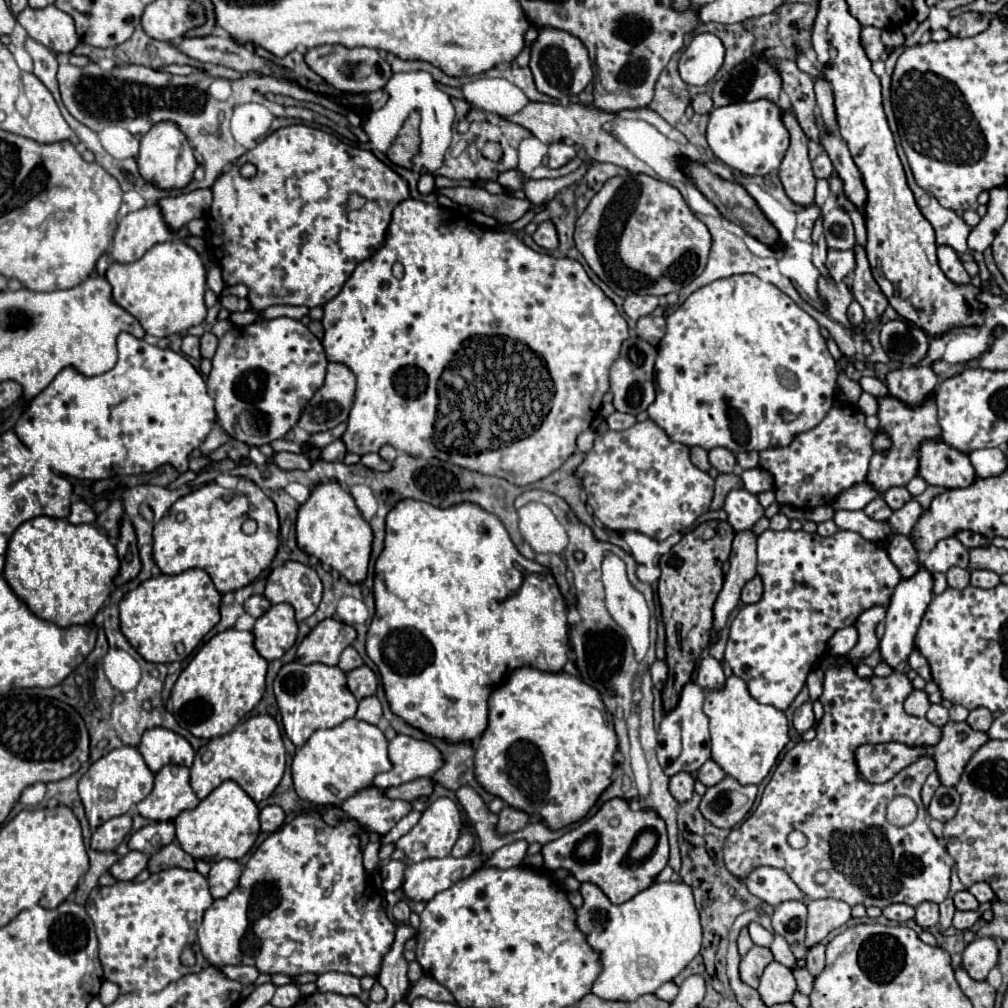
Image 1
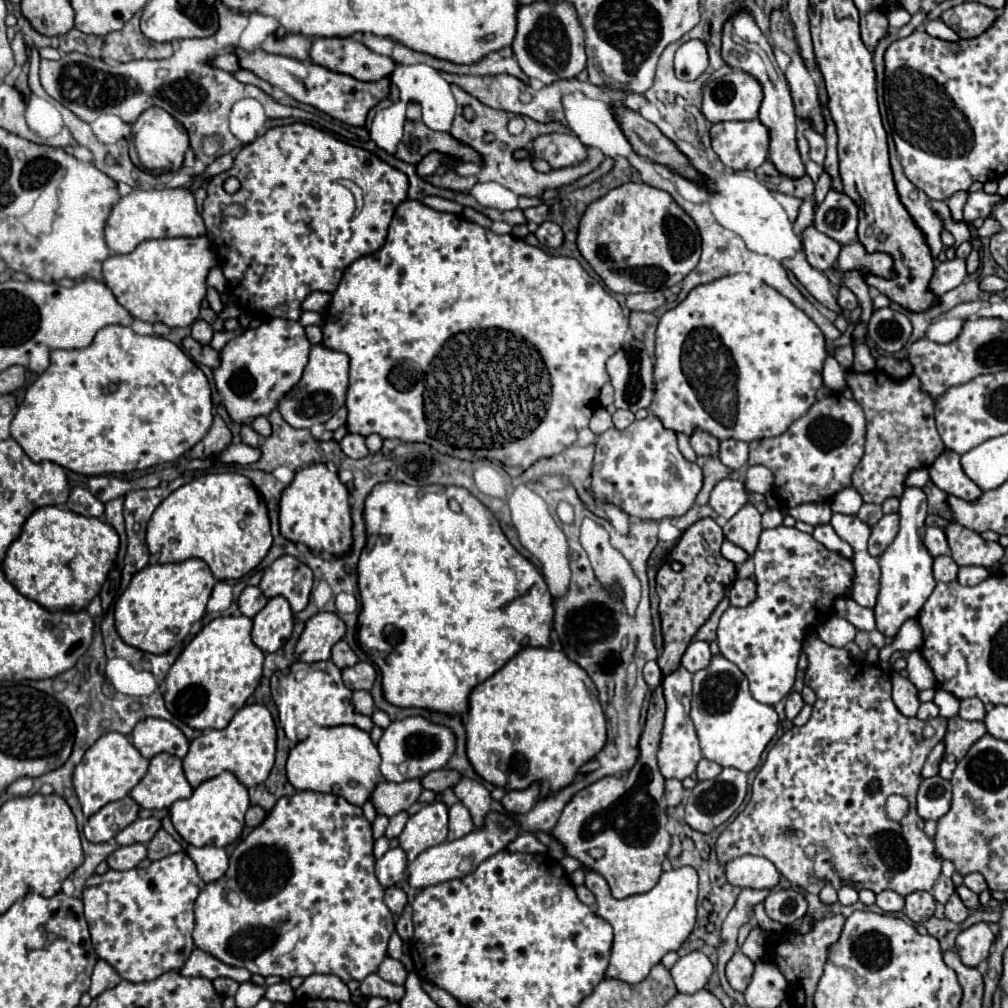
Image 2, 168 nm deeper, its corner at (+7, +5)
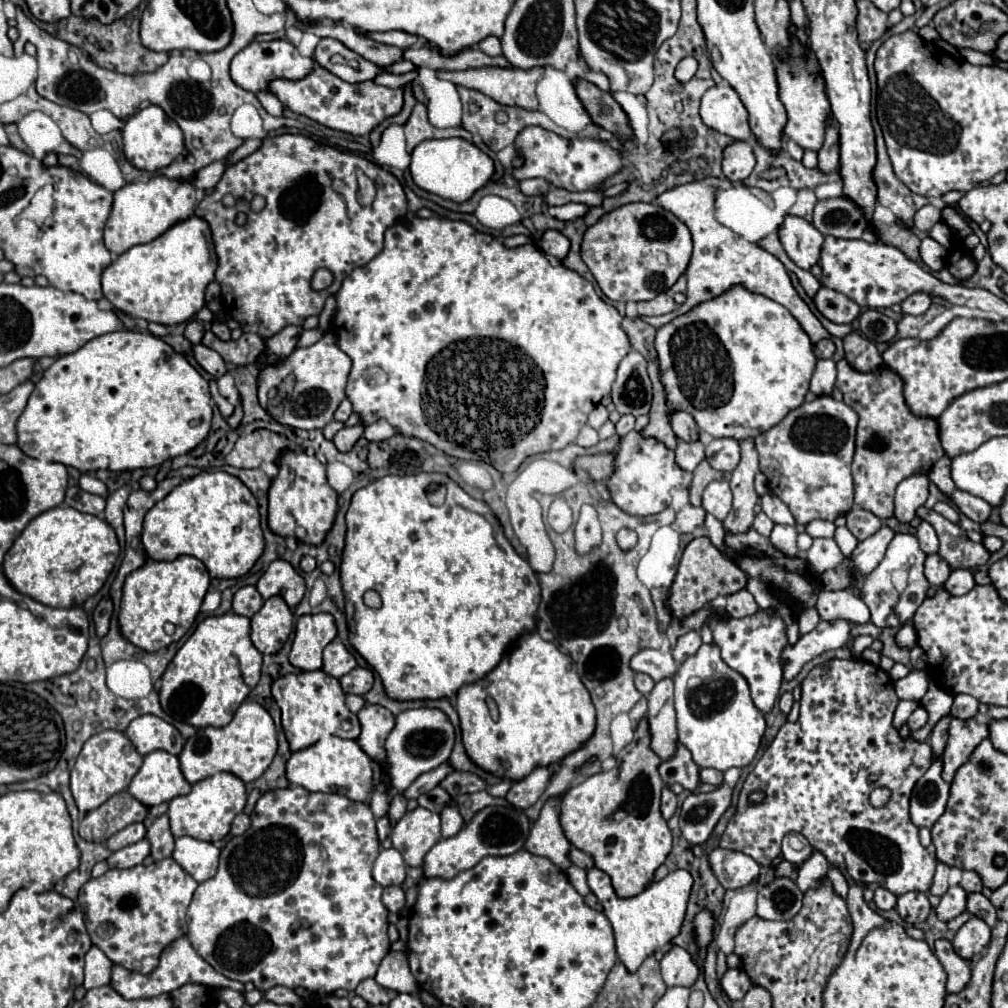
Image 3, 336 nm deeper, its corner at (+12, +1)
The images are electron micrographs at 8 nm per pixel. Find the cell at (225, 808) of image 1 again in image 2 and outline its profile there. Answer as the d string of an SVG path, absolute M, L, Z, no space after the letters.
M222 772L220 776L202 782L190 798L174 802L170 808L170 818L176 832L182 836L186 844L198 848L202 846L224 848L228 844L234 844L242 836L244 814L248 806L250 806L248 790L238 782L238 778L232 772Z

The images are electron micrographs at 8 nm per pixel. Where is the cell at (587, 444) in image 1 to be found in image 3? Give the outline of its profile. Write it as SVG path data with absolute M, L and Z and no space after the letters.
M583 426L577 440L575 440L579 446L595 446L599 442L599 436L597 436L597 430L593 430L591 426Z

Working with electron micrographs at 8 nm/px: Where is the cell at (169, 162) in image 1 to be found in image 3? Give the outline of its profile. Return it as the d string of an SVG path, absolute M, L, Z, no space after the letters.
M147 106L141 108L137 114L133 114L125 128L123 128L123 154L127 158L129 164L133 164L139 170L159 170L169 166L179 154L183 152L183 132L177 126L177 122L173 122L163 108L159 106Z

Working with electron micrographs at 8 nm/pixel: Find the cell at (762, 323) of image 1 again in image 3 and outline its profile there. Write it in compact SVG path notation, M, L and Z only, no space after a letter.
M733 286L729 292L703 302L697 310L677 316L673 322L661 326L657 330L655 348L659 352L667 408L689 410L699 430L713 438L755 438L757 434L777 426L789 410L803 404L817 364L809 336L789 310L765 296L745 290L743 286Z

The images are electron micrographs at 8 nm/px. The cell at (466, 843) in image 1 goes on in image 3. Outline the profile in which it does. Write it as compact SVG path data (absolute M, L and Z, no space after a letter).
M447 806L441 812L441 832L443 838L451 838L453 834L457 834L457 830L461 830L463 826L463 818L459 814L459 810L455 806Z

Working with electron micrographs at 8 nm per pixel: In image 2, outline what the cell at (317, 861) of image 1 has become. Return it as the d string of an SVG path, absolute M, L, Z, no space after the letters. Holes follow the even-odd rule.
M296 792L294 796L284 796L276 802L276 806L268 812L266 822L262 822L262 826L254 828L232 852L230 856L230 866L226 870L226 874L204 886L204 890L200 892L200 896L196 898L194 904L194 916L196 916L196 928L194 928L194 944L196 948L216 956L218 960L230 964L230 966L238 966L238 968L246 968L252 974L262 974L262 976L282 976L286 980L290 980L292 976L310 976L310 974L336 974L340 976L344 982L350 980L364 980L368 974L376 972L378 966L382 964L382 960L388 956L388 940L390 934L394 932L394 920L392 914L388 910L388 906L384 904L384 888L380 886L380 882L374 876L374 854L372 854L372 846L374 846L374 838L372 838L372 828L368 824L368 820L362 814L362 808L346 802L344 798L332 796L332 794L314 794L314 792ZM292 928L298 928L300 938L296 942L296 946L284 954L284 956L274 956L272 954L272 946L282 938L282 934L290 932Z

